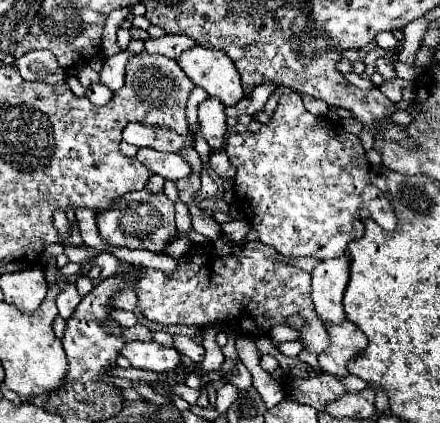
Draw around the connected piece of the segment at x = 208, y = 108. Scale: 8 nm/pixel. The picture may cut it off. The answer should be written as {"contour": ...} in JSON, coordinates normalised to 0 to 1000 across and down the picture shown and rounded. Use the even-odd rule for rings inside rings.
{"contour":[[[473,229],[450,253],[450,286],[455,310],[468,324],[482,357],[500,357],[509,348],[509,319],[518,305],[514,272],[509,272],[509,243],[500,234]]]}

